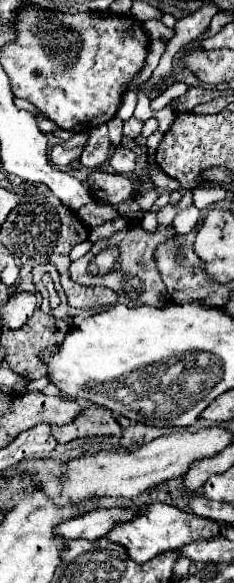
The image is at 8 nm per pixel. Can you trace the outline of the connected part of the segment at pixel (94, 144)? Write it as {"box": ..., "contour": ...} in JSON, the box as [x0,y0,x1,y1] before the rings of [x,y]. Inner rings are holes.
{"box":[80,127,112,169],"contour":[[[94,127],[80,161],[88,169],[100,169],[108,161],[110,149],[112,149],[112,145],[110,145],[108,135],[104,133],[104,127]]]}

